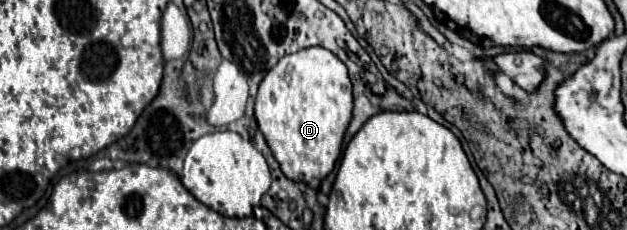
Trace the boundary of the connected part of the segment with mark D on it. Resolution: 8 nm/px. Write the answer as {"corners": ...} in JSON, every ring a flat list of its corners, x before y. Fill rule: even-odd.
{"corners":[[308,47,298,53,282,57,262,79,256,95,254,115,258,127,272,149,282,173,292,181,310,183,312,179,324,179,336,165,342,149,342,137,352,117,352,83,348,79,346,65,324,47]]}

